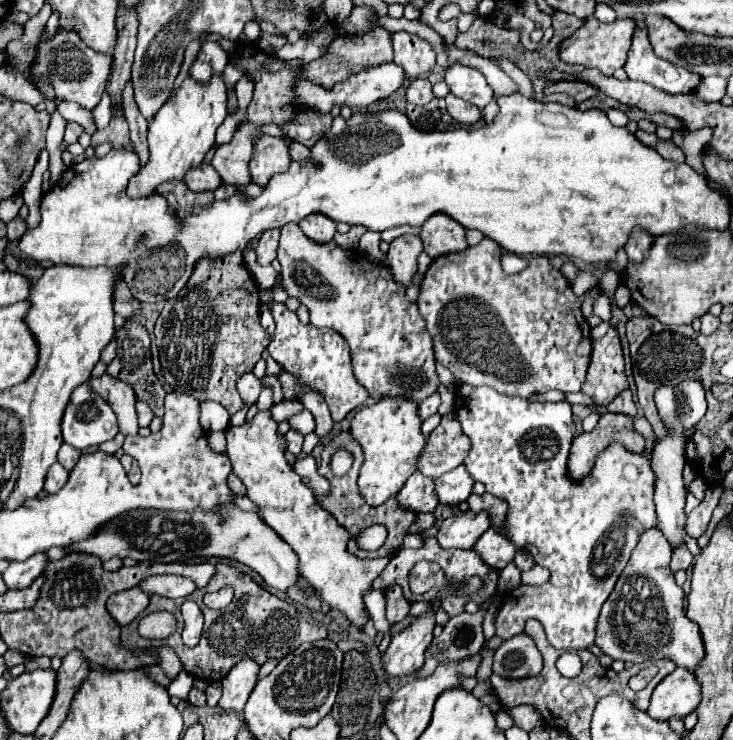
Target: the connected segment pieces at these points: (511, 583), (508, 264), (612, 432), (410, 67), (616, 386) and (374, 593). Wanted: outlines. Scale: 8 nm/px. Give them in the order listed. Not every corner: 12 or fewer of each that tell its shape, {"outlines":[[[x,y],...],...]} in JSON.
{"outlines":[[[511,562],[499,572],[499,592],[521,584],[521,570]],[[503,254],[503,270],[519,274],[527,268],[527,258]],[[605,414],[569,452],[569,480],[581,482],[613,442],[639,454],[645,438],[633,418]],[[393,32],[393,62],[407,78],[435,66],[429,42]],[[615,328],[593,344],[583,392],[607,406],[627,388]],[[384,589],[371,590],[364,603],[376,630],[384,637],[378,646],[380,653],[391,640],[391,624],[385,614]]]}

